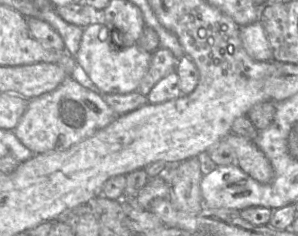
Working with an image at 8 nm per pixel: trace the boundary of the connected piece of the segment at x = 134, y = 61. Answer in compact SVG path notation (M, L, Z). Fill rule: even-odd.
M97 18L83 28L80 47L74 56L77 66L80 72L85 74L100 90L101 94L127 94L137 91L148 70L151 53L136 43L120 51L114 50L112 48L111 27L114 26L109 26Z

